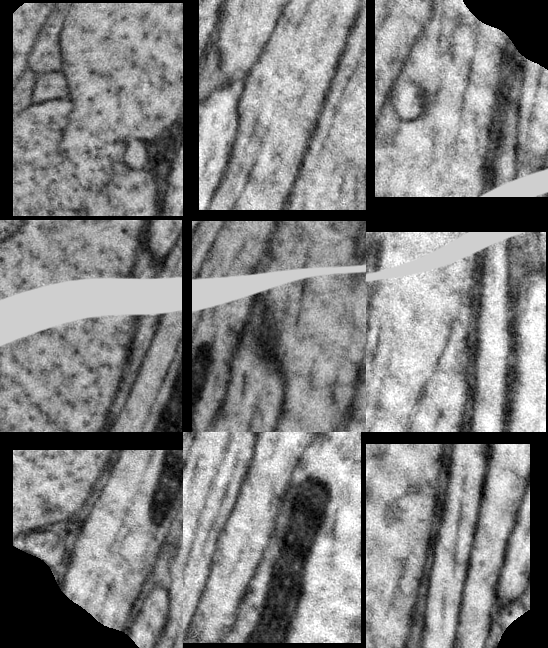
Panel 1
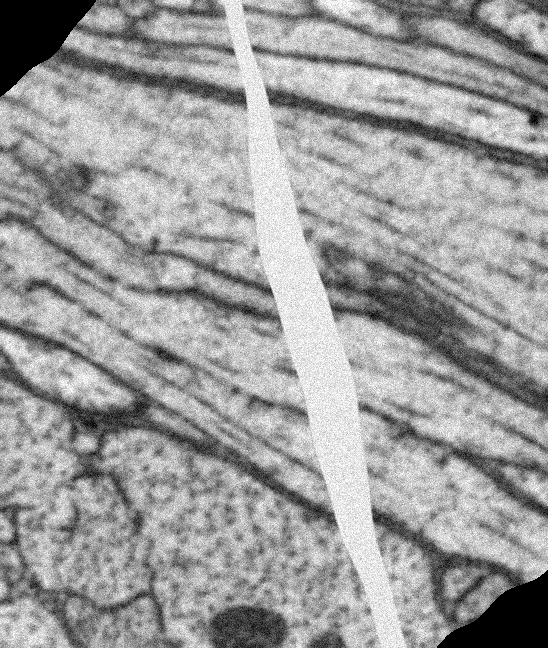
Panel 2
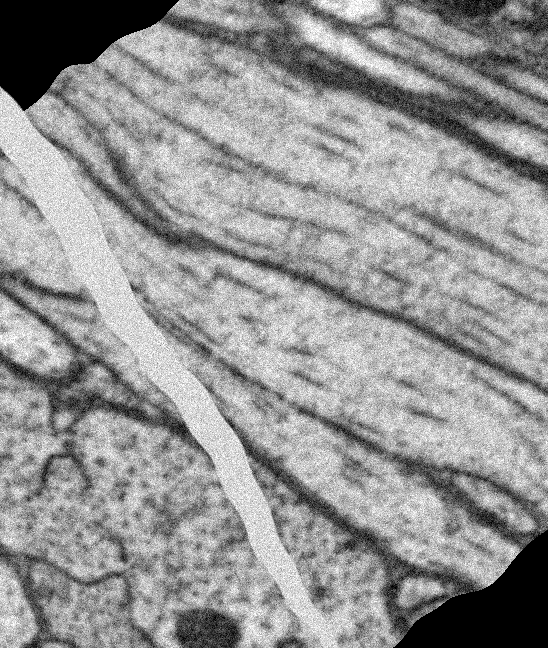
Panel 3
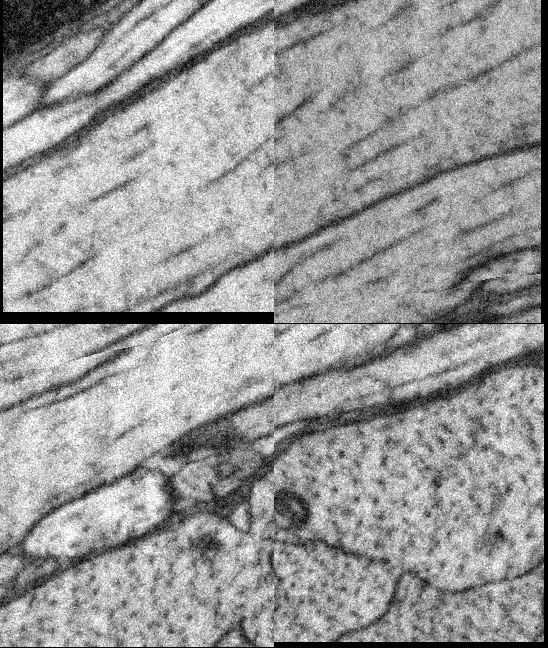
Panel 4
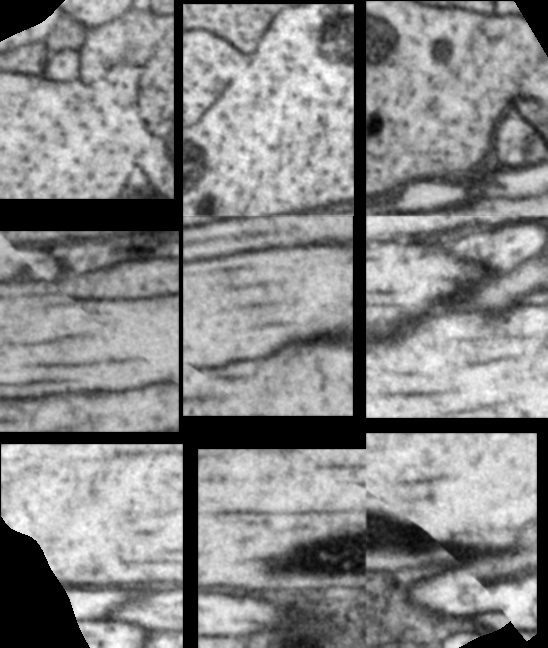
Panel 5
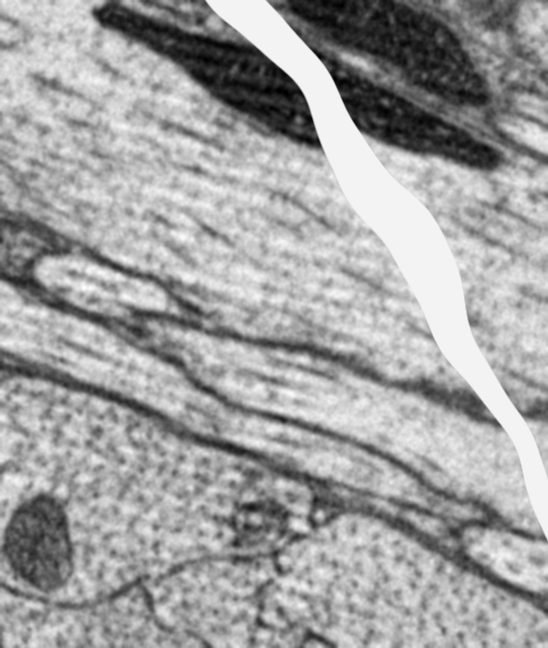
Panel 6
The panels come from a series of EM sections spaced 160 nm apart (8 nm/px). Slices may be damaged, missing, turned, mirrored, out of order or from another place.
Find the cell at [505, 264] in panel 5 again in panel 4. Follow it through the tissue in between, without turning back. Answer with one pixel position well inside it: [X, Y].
[516, 266]

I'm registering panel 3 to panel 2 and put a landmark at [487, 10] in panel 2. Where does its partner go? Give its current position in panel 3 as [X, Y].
[528, 36]

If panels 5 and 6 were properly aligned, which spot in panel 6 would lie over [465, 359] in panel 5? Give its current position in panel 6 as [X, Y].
[121, 209]

